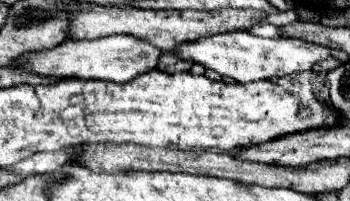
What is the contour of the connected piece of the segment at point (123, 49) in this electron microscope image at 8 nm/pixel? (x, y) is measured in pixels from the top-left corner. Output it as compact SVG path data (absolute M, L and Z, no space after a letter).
M118 34L100 40L66 40L56 48L40 50L26 54L18 68L32 70L42 76L58 76L58 78L96 78L96 80L112 80L112 82L128 82L144 72L156 68L160 60L160 50L140 38Z

